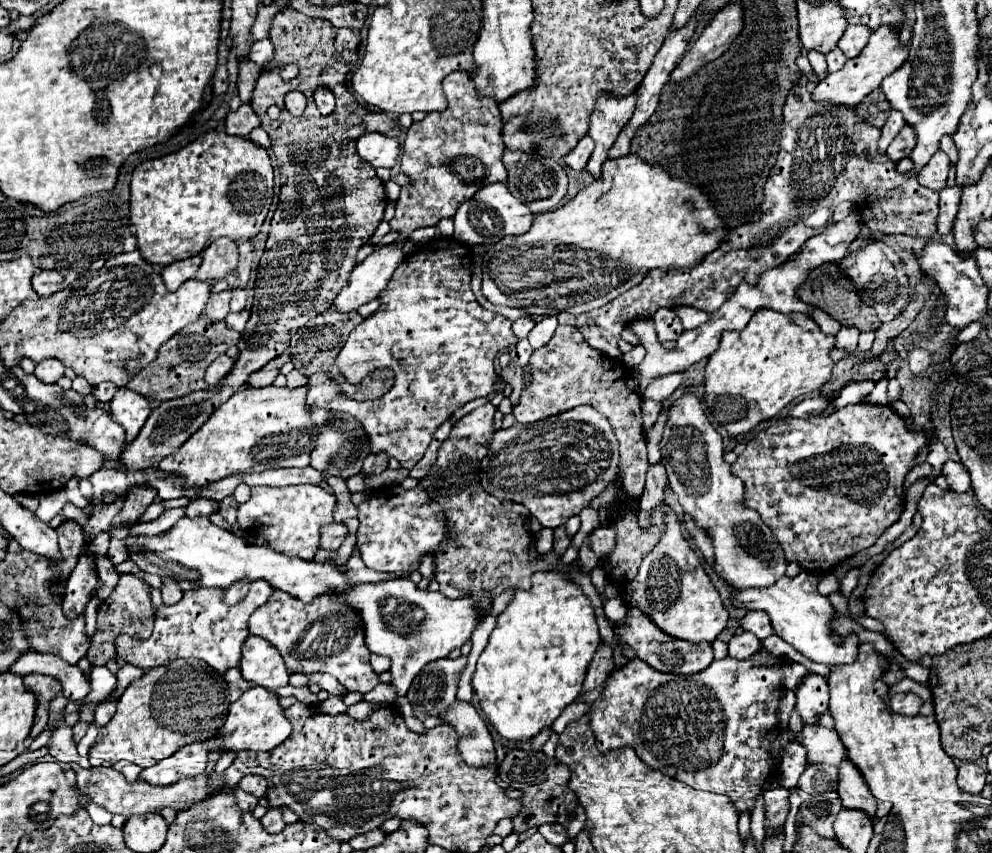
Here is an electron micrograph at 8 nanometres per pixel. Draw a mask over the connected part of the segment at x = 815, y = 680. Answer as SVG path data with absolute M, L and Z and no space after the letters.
M808 673L796 689L796 711L806 725L816 727L820 715L828 711L828 681L816 673Z

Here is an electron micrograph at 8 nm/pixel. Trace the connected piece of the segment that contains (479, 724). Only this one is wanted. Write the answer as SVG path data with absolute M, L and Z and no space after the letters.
M454 701L448 707L448 713L442 715L446 723L450 723L458 733L458 749L462 759L472 767L496 765L494 741L488 731L486 721L470 703Z

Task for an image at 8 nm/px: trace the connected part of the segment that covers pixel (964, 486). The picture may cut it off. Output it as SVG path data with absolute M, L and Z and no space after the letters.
M946 461L946 463L944 463L944 469L942 469L942 475L946 477L948 487L950 487L952 491L964 493L964 491L970 489L970 473L962 467L962 463Z

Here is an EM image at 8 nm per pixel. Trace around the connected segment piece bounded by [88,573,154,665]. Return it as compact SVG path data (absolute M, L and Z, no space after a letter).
M124 573L120 577L120 583L114 587L112 595L108 599L104 599L98 607L98 627L96 627L96 633L90 641L88 661L92 665L106 665L106 661L116 657L116 643L114 641L118 635L148 639L148 635L152 633L152 623L154 623L154 611L150 605L150 585L134 573Z

